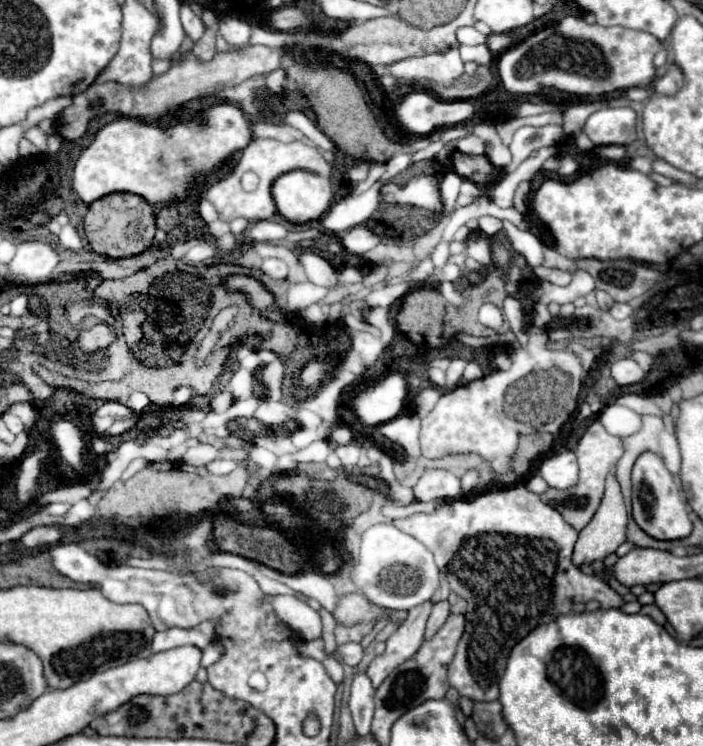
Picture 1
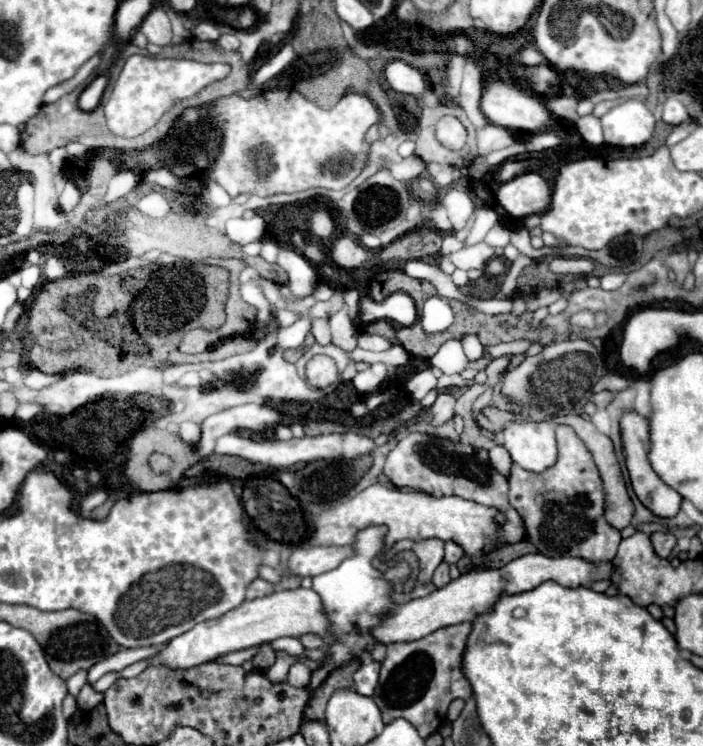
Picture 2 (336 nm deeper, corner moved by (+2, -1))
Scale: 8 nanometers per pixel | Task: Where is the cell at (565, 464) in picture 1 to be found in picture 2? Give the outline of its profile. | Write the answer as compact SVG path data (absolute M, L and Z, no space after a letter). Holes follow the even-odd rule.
M508 423L502 431L502 445L512 455L514 463L532 473L542 473L556 463L554 423Z

